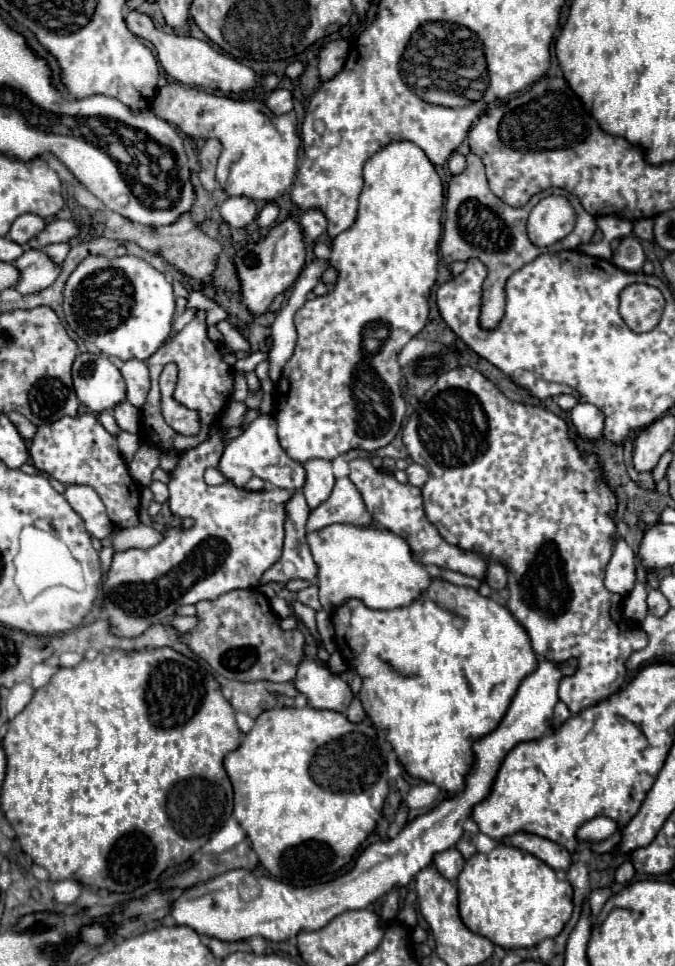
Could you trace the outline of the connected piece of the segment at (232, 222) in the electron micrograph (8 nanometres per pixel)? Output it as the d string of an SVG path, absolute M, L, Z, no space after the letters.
M228 197L222 205L220 205L220 215L222 219L232 227L246 227L248 223L252 223L258 215L258 207L252 199L248 197Z

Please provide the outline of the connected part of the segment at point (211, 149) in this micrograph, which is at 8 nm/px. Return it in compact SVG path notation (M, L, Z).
M208 139L204 141L204 145L198 149L198 161L200 161L200 183L204 189L214 191L216 179L214 179L214 171L216 171L216 159L222 151L222 145L218 139Z

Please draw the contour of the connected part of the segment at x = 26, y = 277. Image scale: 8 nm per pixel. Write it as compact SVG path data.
M28 249L14 265L20 269L20 281L16 285L20 293L34 293L50 287L58 279L58 269L62 269L62 265L54 265L42 249Z

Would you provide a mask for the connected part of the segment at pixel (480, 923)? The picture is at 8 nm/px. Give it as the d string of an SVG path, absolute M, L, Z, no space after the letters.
M500 843L490 853L474 853L466 861L456 883L460 899L460 917L464 925L482 937L488 937L494 945L506 949L530 949L548 937L556 937L572 915L572 885L568 881L560 881L556 877L556 871L550 869L544 861L538 861L538 857L512 845Z

